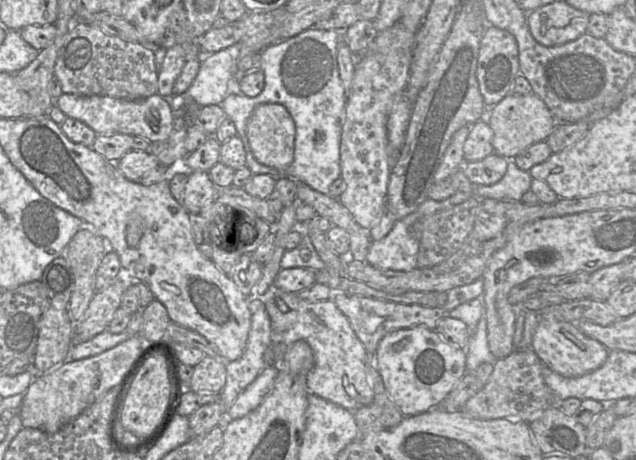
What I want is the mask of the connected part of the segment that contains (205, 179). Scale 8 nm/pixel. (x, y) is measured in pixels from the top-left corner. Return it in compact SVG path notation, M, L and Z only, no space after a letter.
M193 171L187 178L183 206L191 215L217 200L218 186L209 178L206 171Z

